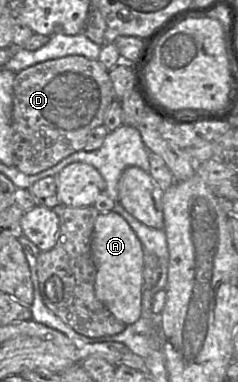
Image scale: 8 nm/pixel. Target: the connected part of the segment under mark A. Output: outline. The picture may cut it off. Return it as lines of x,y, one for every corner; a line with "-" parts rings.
114,211
101,213
95,220
91,252
96,266
95,295
127,326
142,316
144,248
128,222

